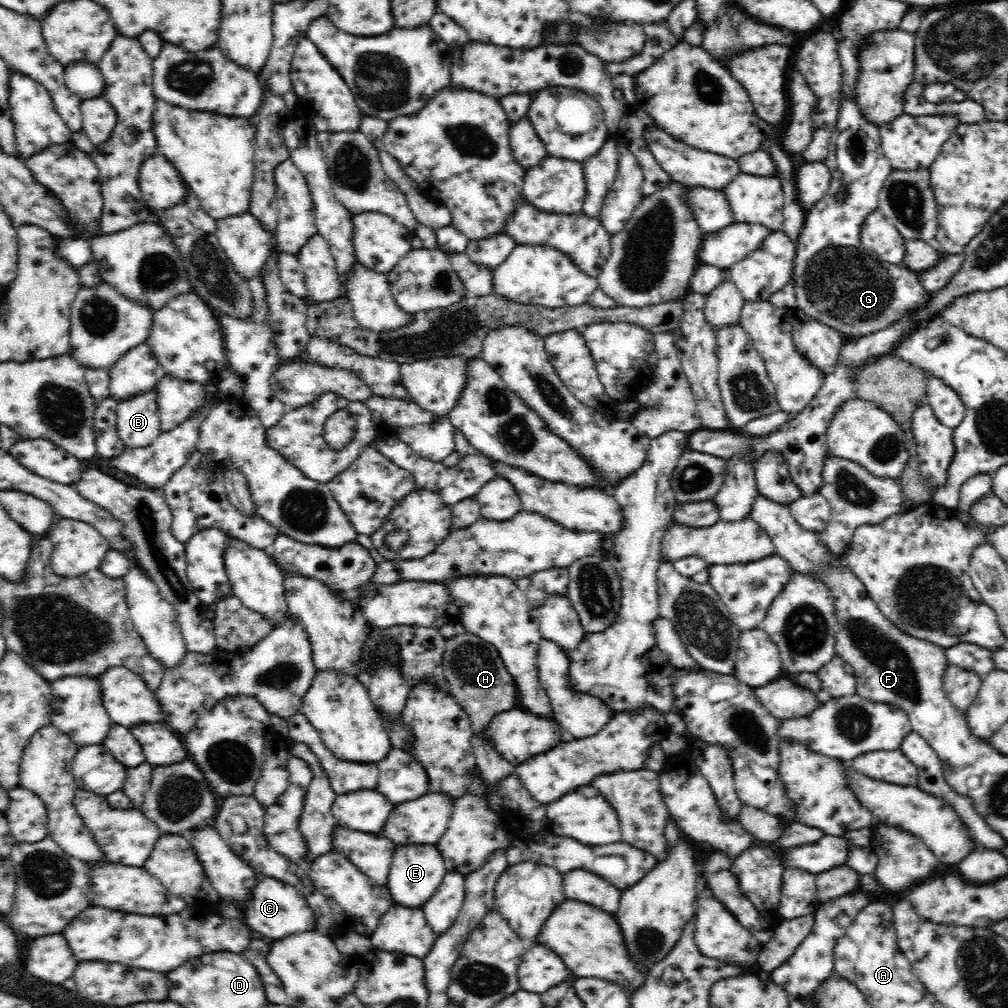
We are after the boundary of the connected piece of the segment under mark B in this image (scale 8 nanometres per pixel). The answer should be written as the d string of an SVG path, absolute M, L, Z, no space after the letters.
M155 390L120 401L116 414L118 435L127 448L145 448L163 434Z

